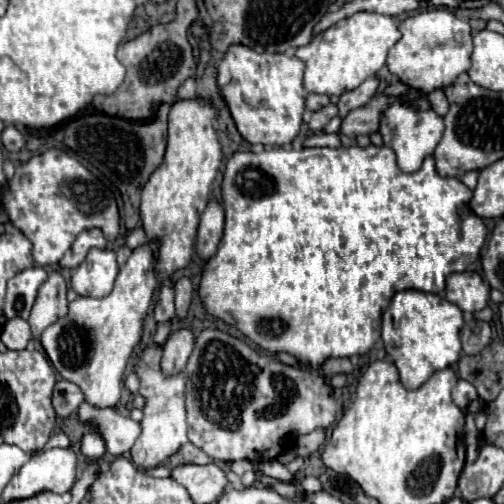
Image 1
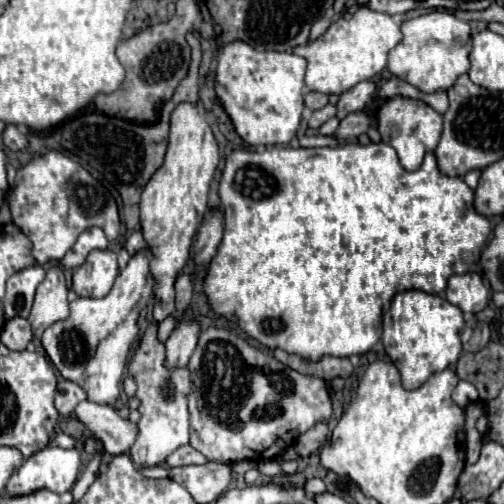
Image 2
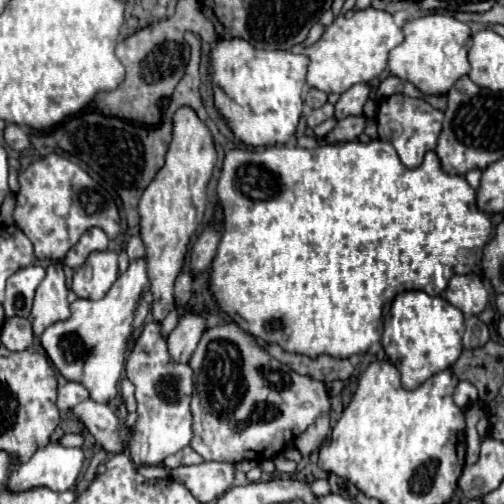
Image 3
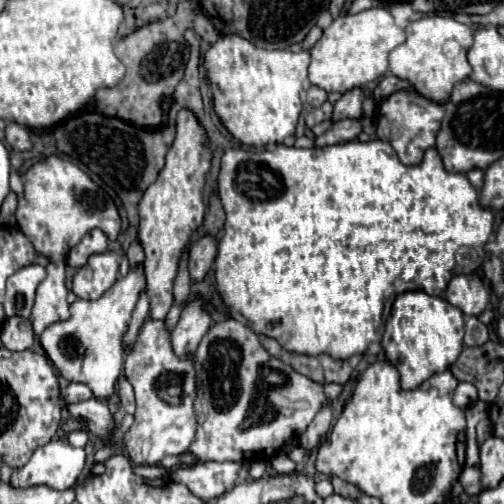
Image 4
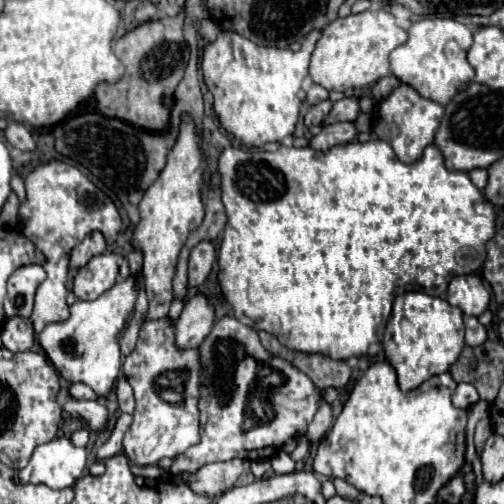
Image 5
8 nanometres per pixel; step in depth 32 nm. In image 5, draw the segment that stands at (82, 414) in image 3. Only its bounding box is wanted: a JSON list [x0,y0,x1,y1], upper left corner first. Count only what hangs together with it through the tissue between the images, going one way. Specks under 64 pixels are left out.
[56,388,108,430]

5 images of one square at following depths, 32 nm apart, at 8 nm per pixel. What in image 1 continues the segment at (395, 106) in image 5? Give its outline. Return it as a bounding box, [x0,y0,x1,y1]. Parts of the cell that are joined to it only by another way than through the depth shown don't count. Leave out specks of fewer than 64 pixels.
[380,100,444,172]

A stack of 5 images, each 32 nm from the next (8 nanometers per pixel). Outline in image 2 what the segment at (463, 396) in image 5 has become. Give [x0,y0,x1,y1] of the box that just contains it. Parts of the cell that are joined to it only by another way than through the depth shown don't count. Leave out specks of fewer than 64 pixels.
[452,380,478,408]

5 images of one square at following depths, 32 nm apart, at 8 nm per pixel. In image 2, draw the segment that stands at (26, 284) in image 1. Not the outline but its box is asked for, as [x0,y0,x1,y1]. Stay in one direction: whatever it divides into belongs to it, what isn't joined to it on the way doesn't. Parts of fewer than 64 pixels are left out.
[4,264,46,318]

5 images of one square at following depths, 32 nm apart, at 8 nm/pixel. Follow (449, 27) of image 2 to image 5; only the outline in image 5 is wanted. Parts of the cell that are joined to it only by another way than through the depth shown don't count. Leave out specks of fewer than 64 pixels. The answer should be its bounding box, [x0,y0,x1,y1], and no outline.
[390,18,474,104]

